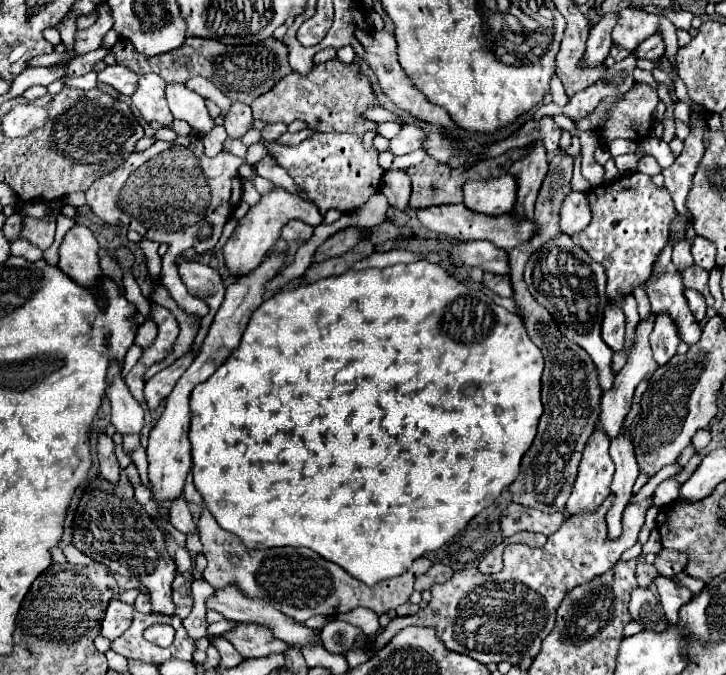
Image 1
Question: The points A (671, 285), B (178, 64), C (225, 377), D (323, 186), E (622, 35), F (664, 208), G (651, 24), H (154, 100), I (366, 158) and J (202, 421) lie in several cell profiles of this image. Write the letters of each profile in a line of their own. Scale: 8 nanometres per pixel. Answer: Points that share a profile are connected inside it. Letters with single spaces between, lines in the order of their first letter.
A
B
C J
D I
E G
F
H

